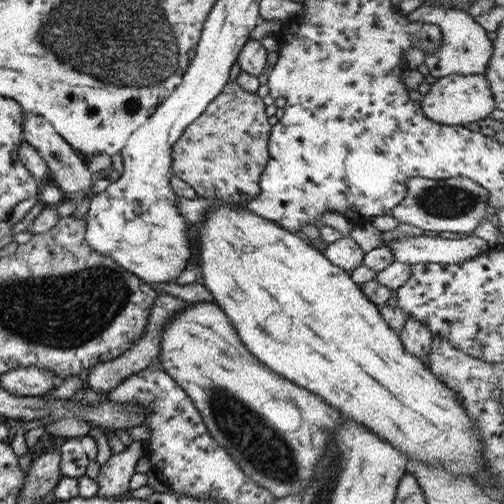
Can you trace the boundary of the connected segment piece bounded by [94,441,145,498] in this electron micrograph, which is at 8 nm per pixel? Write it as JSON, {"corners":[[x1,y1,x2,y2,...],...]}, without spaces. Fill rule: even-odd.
{"corners":[[133,441,119,453,111,453,94,478,97,496,114,498,129,489,129,479,137,460,145,454,141,441]]}

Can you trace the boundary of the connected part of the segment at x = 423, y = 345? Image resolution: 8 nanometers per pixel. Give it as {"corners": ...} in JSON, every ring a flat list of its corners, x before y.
{"corners":[[407,316,398,337,402,342,405,351,415,355,421,364,427,367,427,355,429,355,429,345,431,345,431,331,419,320]]}

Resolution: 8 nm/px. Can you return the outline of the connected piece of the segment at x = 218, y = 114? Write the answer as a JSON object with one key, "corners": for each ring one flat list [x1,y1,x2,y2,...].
{"corners":[[231,79,205,110,188,124,172,146,170,172,186,182,203,199,225,199,227,201,247,201,259,191,259,175,269,158,267,141,272,127,272,120,265,115,265,105,261,97,243,90]]}

